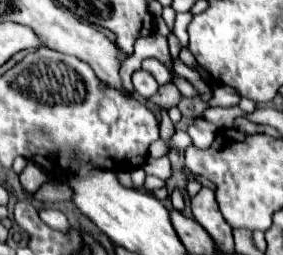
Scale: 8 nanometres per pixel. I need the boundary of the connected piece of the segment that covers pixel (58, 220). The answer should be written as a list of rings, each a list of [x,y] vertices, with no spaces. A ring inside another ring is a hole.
[[[41,208],[41,210],[39,210],[39,218],[41,218],[47,226],[51,226],[51,228],[55,228],[55,230],[61,230],[61,232],[67,232],[67,230],[69,230],[69,222],[67,222],[67,218],[65,218],[65,214],[63,214],[61,210]]]

